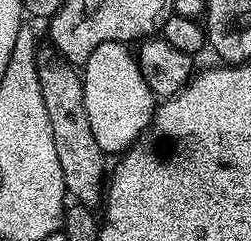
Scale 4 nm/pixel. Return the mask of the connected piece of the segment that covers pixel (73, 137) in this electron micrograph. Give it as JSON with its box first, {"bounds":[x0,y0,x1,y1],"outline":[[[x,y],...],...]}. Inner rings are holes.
{"bounds":[35,45,107,209],"outline":[[[45,45],[45,48],[38,53],[37,59],[35,55],[35,65],[37,61],[37,87],[41,90],[41,103],[45,106],[45,113],[43,113],[43,119],[51,123],[51,133],[55,137],[55,157],[59,157],[59,169],[63,169],[63,181],[65,182],[65,190],[70,200],[76,201],[80,206],[88,207],[90,209],[96,208],[102,202],[103,196],[107,191],[107,167],[105,171],[105,162],[107,162],[106,153],[95,143],[94,134],[91,133],[90,118],[87,117],[86,106],[83,99],[84,85],[82,83],[82,72],[78,70],[74,64],[68,63],[65,58],[59,54],[58,51],[54,51],[52,46]]]}

